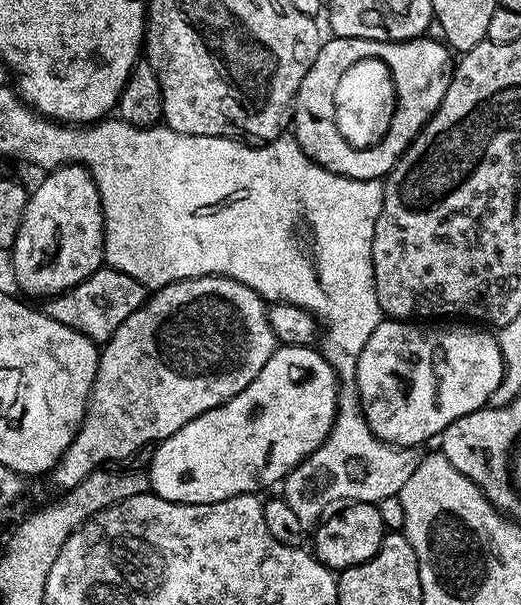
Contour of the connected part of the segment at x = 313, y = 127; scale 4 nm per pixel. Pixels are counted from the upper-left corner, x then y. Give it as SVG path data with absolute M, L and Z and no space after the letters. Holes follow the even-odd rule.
M431 35L414 37L412 41L374 41L332 36L324 40L317 51L317 59L313 59L313 67L309 67L305 79L301 79L295 100L294 139L301 151L305 151L307 158L325 167L325 171L358 181L379 181L386 178L403 152L438 112L451 86L452 76L452 50L442 40L434 41ZM366 57L389 59L392 79L395 81L396 105L387 134L368 149L358 149L347 143L338 130L337 115L334 114L334 92L341 75L353 63Z

